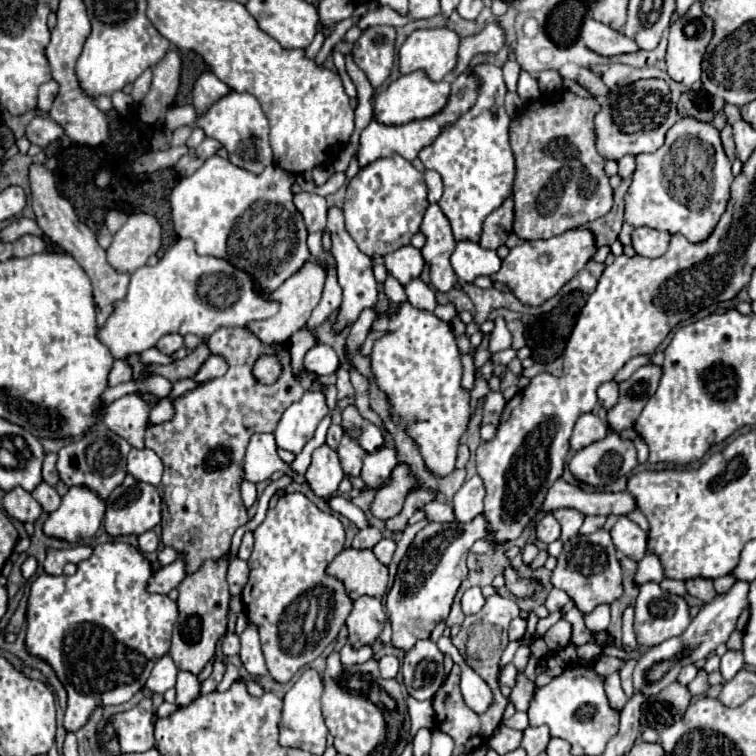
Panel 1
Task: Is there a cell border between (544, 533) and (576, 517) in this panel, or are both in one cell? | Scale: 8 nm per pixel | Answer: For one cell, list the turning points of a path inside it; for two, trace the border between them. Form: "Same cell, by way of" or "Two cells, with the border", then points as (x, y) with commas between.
Two cells, with the border (553, 513), (554, 518), (556, 518), (556, 520), (560, 523), (560, 539)

